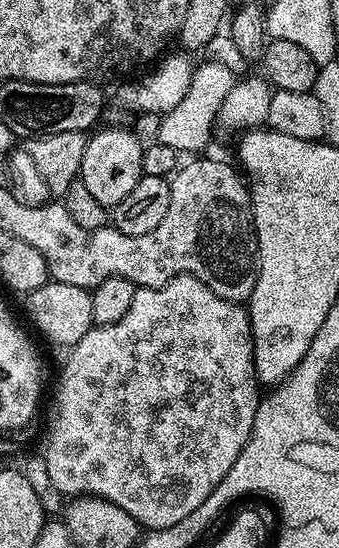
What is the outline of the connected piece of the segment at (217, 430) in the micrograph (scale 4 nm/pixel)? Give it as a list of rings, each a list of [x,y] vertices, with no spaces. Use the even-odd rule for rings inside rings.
[[[175,275],[161,287],[137,287],[130,309],[126,309],[122,321],[110,325],[92,326],[67,352],[68,360],[60,371],[60,380],[56,383],[56,408],[52,411],[52,420],[48,423],[48,440],[44,443],[42,454],[46,461],[46,473],[50,473],[52,486],[65,497],[95,497],[105,499],[130,513],[141,528],[161,531],[182,517],[194,513],[210,493],[230,473],[230,465],[238,461],[238,453],[250,441],[254,429],[254,417],[262,398],[262,387],[256,378],[254,369],[254,345],[252,344],[252,326],[247,306],[232,303],[218,297],[198,277],[193,275]]]

